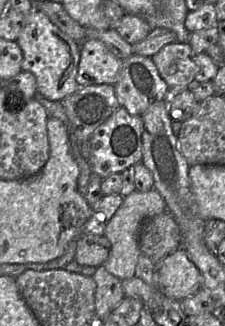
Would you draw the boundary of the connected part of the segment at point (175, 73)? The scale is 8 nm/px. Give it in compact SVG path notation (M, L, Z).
M174 42L164 46L151 57L159 75L172 92L191 89L197 66L193 61L194 53L187 43Z

